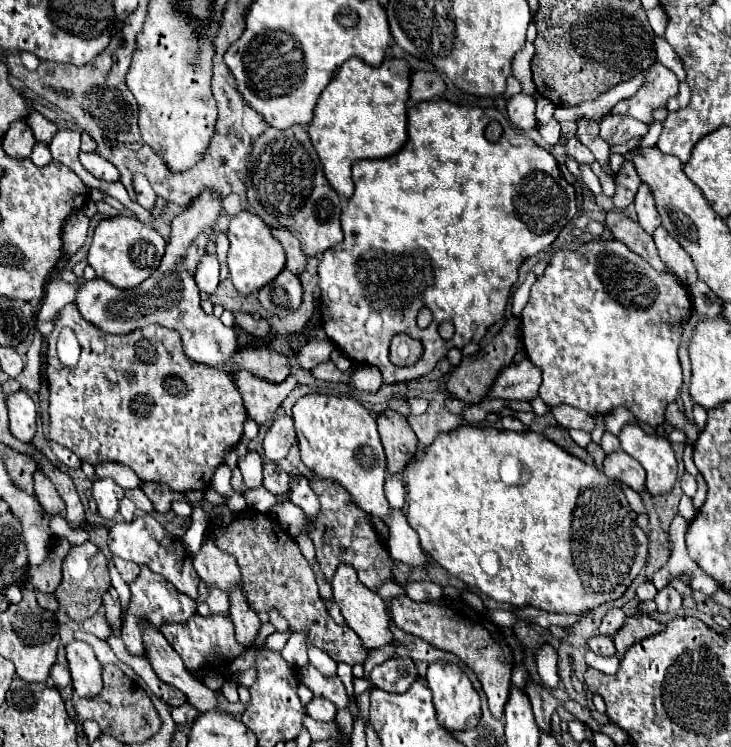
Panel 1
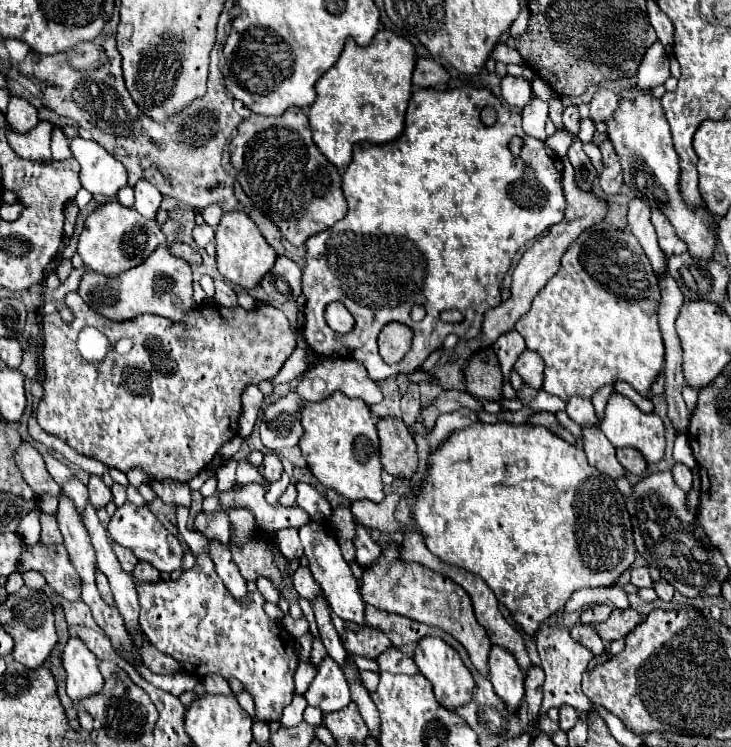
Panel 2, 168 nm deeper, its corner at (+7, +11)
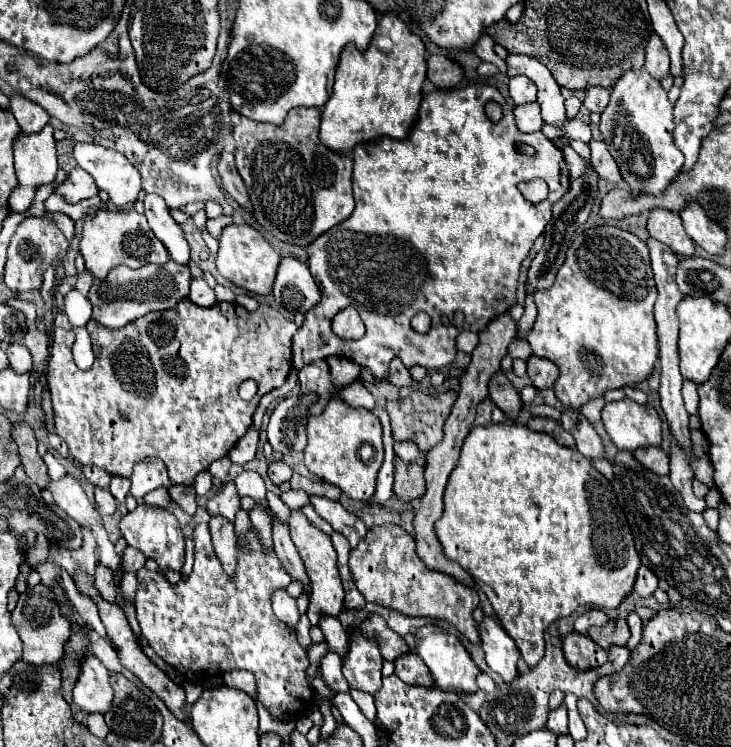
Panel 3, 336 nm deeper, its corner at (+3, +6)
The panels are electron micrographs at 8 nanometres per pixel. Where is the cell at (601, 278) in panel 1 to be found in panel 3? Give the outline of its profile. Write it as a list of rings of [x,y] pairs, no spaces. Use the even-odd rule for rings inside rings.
[[[606,224],[588,228],[584,234],[574,236],[570,248],[566,250],[566,262],[556,274],[554,286],[550,290],[536,292],[534,298],[538,318],[526,340],[536,356],[558,366],[560,376],[554,390],[564,406],[580,408],[610,388],[624,388],[650,376],[658,360],[658,336],[654,322],[656,286],[648,248],[638,236]]]

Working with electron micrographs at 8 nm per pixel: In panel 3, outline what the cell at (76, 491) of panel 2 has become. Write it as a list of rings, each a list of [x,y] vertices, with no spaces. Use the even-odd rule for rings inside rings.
[[[46,452],[44,462],[46,462],[46,466],[48,466],[48,474],[50,474],[50,478],[52,478],[52,480],[62,478],[62,476],[66,474],[66,468],[64,468],[56,458],[54,458],[54,454],[52,454],[52,452]]]

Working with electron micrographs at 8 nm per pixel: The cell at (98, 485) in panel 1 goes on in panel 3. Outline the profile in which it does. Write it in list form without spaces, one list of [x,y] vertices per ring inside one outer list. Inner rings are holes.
[[[96,488],[94,492],[94,500],[96,500],[96,510],[102,514],[102,516],[110,516],[116,512],[116,506],[118,502],[112,498],[112,494],[104,488]]]

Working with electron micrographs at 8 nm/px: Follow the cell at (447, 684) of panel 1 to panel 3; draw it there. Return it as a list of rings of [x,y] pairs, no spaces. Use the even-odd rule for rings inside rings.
[[[428,624],[416,630],[416,650],[414,650],[424,664],[430,668],[432,676],[436,678],[436,686],[446,692],[456,692],[456,694],[472,694],[478,690],[476,686],[476,676],[478,676],[478,666],[470,658],[468,650],[462,646],[462,642],[454,636],[438,628],[436,624]]]

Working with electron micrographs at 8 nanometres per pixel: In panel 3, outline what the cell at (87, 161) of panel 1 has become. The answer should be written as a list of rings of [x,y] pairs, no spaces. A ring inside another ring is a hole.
[[[76,142],[74,146],[74,158],[78,162],[80,168],[84,168],[96,182],[96,186],[104,192],[108,192],[110,196],[110,204],[114,204],[116,208],[128,208],[132,206],[142,190],[142,182],[140,182],[140,172],[130,164],[130,160],[126,156],[122,156],[116,150],[98,146],[98,144],[84,144],[84,142]]]

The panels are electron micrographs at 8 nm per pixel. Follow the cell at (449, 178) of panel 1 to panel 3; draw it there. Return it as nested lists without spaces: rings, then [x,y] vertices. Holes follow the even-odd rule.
[[[478,84],[478,86],[466,86],[466,88],[454,88],[454,90],[432,90],[430,94],[426,94],[422,98],[420,104],[420,114],[418,114],[418,122],[414,124],[414,130],[410,130],[410,134],[404,140],[392,140],[392,138],[378,138],[372,142],[364,142],[358,144],[352,150],[352,160],[354,160],[354,172],[352,172],[352,188],[354,188],[354,198],[356,198],[356,208],[350,214],[348,220],[340,222],[340,226],[334,226],[332,230],[328,230],[328,234],[322,234],[320,238],[316,238],[316,242],[312,242],[306,252],[308,252],[308,266],[310,272],[314,276],[314,280],[320,286],[322,292],[322,300],[320,304],[310,310],[306,314],[306,320],[302,324],[302,328],[298,328],[298,332],[292,338],[292,364],[296,370],[300,370],[302,366],[306,366],[308,362],[314,360],[324,360],[328,356],[344,356],[360,366],[368,366],[372,370],[372,374],[378,380],[384,380],[384,376],[388,374],[388,364],[392,358],[400,358],[404,362],[406,368],[420,364],[424,368],[444,368],[448,366],[454,356],[456,356],[456,334],[458,330],[454,326],[444,326],[440,324],[440,316],[442,314],[454,314],[456,310],[464,312],[464,324],[462,330],[468,328],[472,332],[482,332],[484,326],[488,326],[488,322],[504,312],[508,312],[514,304],[516,304],[516,288],[518,288],[518,274],[520,274],[520,266],[522,260],[528,256],[532,244],[536,242],[536,238],[544,232],[548,218],[550,218],[550,210],[552,204],[558,202],[570,188],[570,178],[568,178],[568,168],[566,162],[562,158],[562,152],[556,148],[556,144],[552,140],[548,140],[542,132],[532,132],[532,134],[522,134],[516,124],[494,124],[486,118],[484,114],[484,104],[488,100],[496,100],[500,102],[502,110],[506,106],[506,98],[498,92],[496,86],[486,86],[486,84]],[[520,144],[528,144],[536,150],[534,156],[526,156],[522,152],[518,152]],[[532,178],[542,178],[548,184],[548,198],[540,204],[530,204],[522,198],[518,184],[532,180]],[[344,308],[356,308],[366,324],[366,334],[360,340],[344,340],[338,338],[332,330],[332,318],[344,310]],[[416,312],[426,312],[432,318],[432,328],[426,334],[418,334],[416,330],[412,330],[410,326],[410,318]]]

